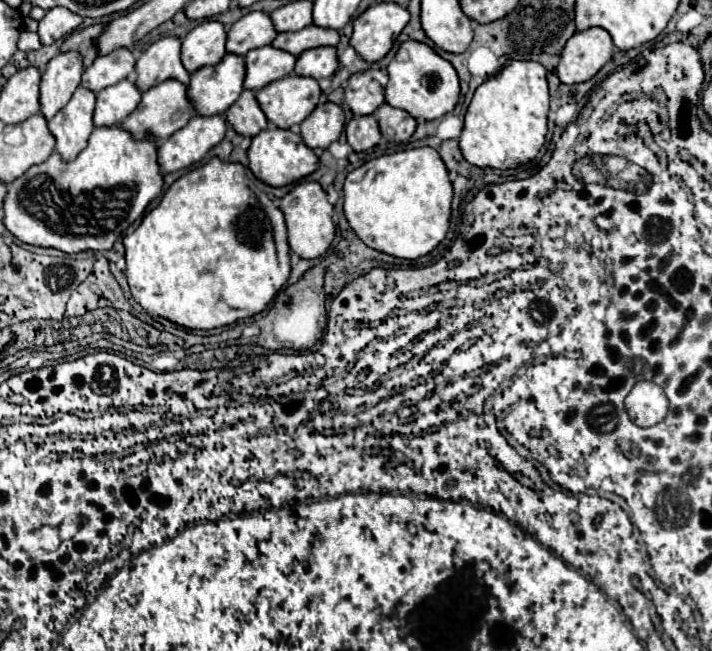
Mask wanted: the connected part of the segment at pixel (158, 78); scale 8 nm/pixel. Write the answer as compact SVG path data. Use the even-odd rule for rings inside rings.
M163 37L149 45L147 51L135 63L139 91L147 91L167 79L177 79L183 85L189 83L189 73L181 63L181 41L177 37Z

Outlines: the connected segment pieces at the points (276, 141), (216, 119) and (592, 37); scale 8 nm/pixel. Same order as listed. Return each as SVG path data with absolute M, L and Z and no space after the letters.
M269 127L269 129L259 131L253 137L247 153L249 153L249 169L253 171L253 175L271 187L283 187L283 185L295 183L295 181L311 175L319 167L319 157L315 155L315 151L309 149L303 143L301 135L291 129Z
M193 115L183 129L159 143L157 157L161 173L165 175L171 171L179 171L201 161L211 147L223 141L225 131L227 121L223 115Z
M591 27L587 31L577 31L567 41L557 65L561 83L575 85L589 81L607 61L611 61L613 51L613 39L605 29Z

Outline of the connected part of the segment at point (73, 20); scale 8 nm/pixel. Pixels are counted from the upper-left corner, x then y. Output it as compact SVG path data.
M53 7L39 21L37 33L43 45L51 45L53 41L71 35L81 23L83 23L83 17L79 17L77 13L71 13L69 9L63 9L63 7Z

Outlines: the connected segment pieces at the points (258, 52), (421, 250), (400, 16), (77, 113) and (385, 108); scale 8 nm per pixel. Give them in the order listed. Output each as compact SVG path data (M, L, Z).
M271 45L261 47L261 49L253 49L251 53L245 55L243 87L257 91L257 89L269 85L271 81L283 79L293 73L295 61L297 61L295 55L275 49Z
M433 147L397 151L367 161L345 177L343 205L351 229L371 249L417 259L431 253L447 235L453 185Z
M375 3L353 21L349 45L363 61L381 61L409 21L409 11L397 3Z
M77 87L69 103L49 121L51 135L55 137L55 151L63 161L73 161L89 141L93 131L95 93Z
M381 105L373 117L377 119L379 123L379 129L383 133L383 137L387 141L393 141L393 143L401 143L401 141L407 141L413 131L415 131L415 119L407 113L407 111L401 111L401 109L395 109L391 105Z

